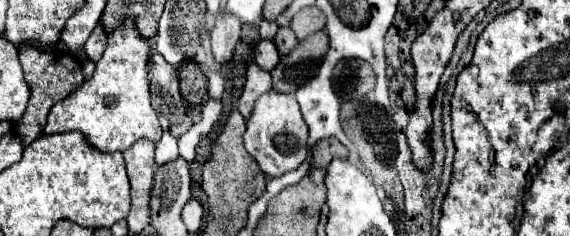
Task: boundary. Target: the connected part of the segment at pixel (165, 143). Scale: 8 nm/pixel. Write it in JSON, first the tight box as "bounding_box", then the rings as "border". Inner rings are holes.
{"bounding_box":[155,134,179,166],"border":[[[163,134],[163,138],[157,144],[157,150],[155,150],[155,164],[163,166],[167,162],[173,162],[177,156],[179,156],[177,138],[173,138],[171,134]]]}

